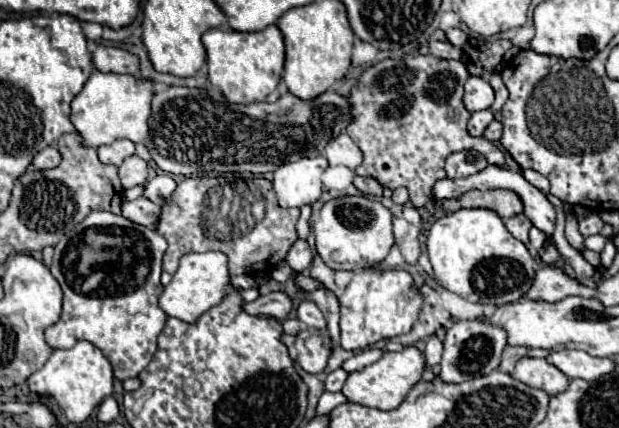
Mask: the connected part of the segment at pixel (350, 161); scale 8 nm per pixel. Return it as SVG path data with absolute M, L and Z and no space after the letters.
M338 135L332 143L326 145L324 149L324 155L328 159L328 163L332 165L346 165L350 169L356 169L362 161L362 153L360 153L360 147L346 135Z

